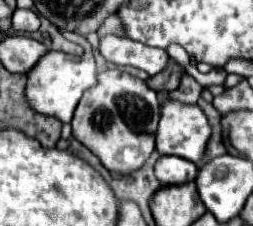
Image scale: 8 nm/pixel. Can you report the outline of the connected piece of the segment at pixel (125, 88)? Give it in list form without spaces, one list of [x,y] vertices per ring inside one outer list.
[[[109,69],[99,73],[97,85],[83,93],[73,115],[73,137],[101,159],[111,173],[129,175],[143,167],[155,151],[155,133],[161,117],[161,103],[155,91],[145,87],[141,79]]]

